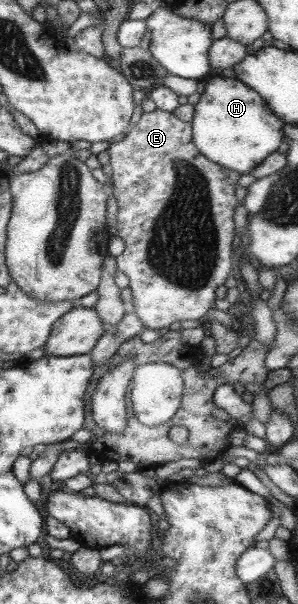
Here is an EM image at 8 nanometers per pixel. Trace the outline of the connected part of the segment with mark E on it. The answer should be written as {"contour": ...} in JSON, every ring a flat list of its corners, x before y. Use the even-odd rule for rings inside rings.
{"contour":[[155,109,154,112,146,112,142,114,142,119,132,129,129,129,126,136,120,142,112,143,107,150,110,156,110,166,112,167,112,185,110,189,114,198,118,203,118,236,124,240,126,249,123,254,116,257,118,271,122,271,129,278,129,287,132,291,134,309,140,320,144,323,146,329,158,330,159,328,169,327,172,322,181,322,187,320,200,320,202,316,209,315,210,309,215,306,216,288,222,286,230,272,232,272,232,243,235,232,235,212,238,204,236,198,236,189,238,187,238,179,241,175,239,172,223,168,220,164,215,164,205,158,192,141,191,123,183,122,176,118,173,113,164,112]]}

